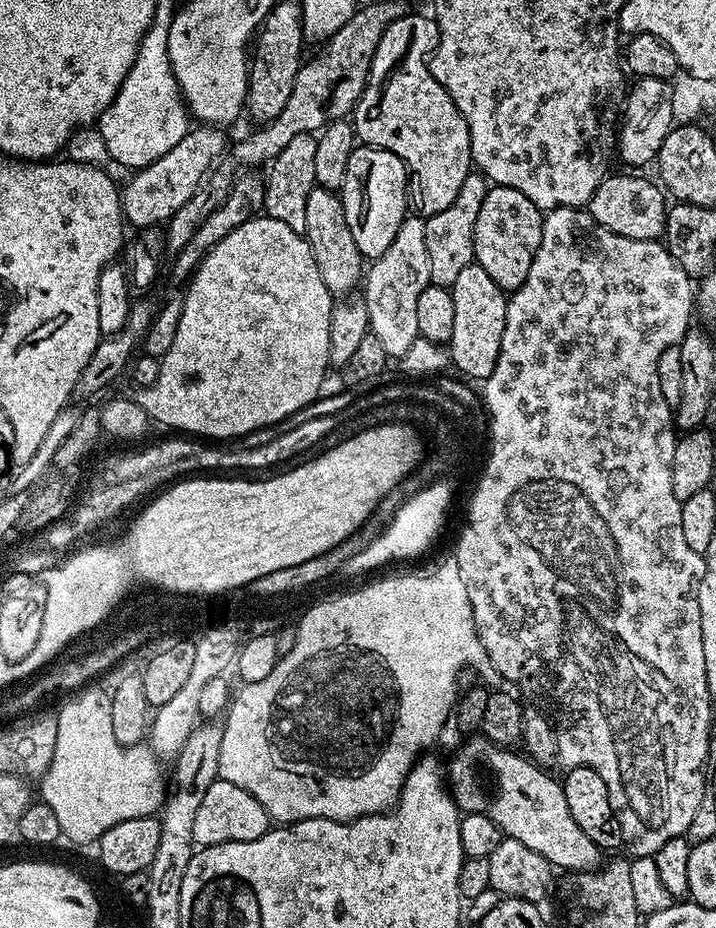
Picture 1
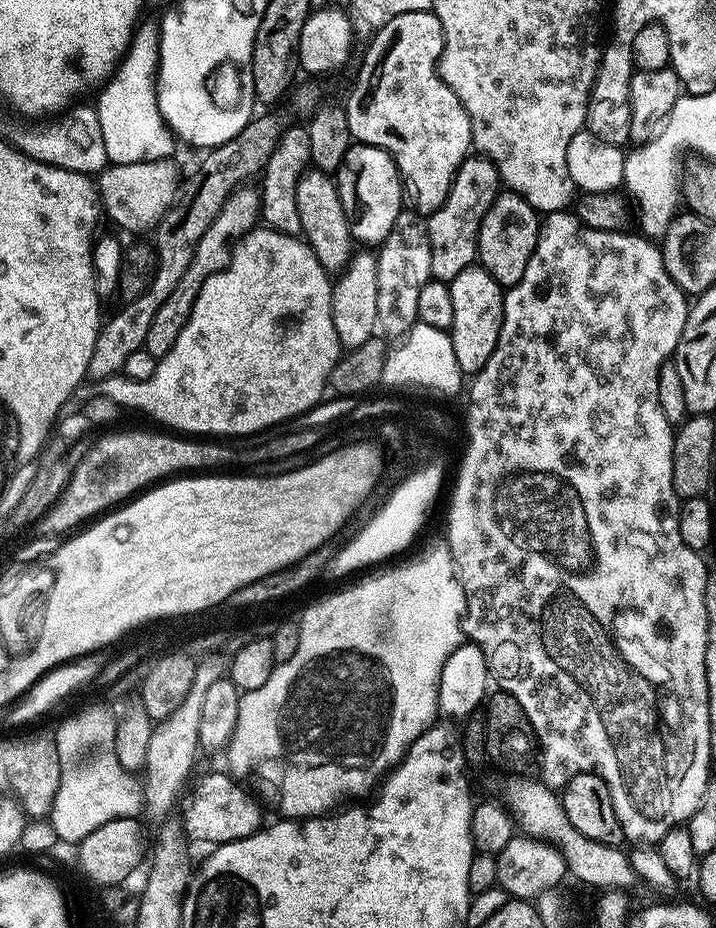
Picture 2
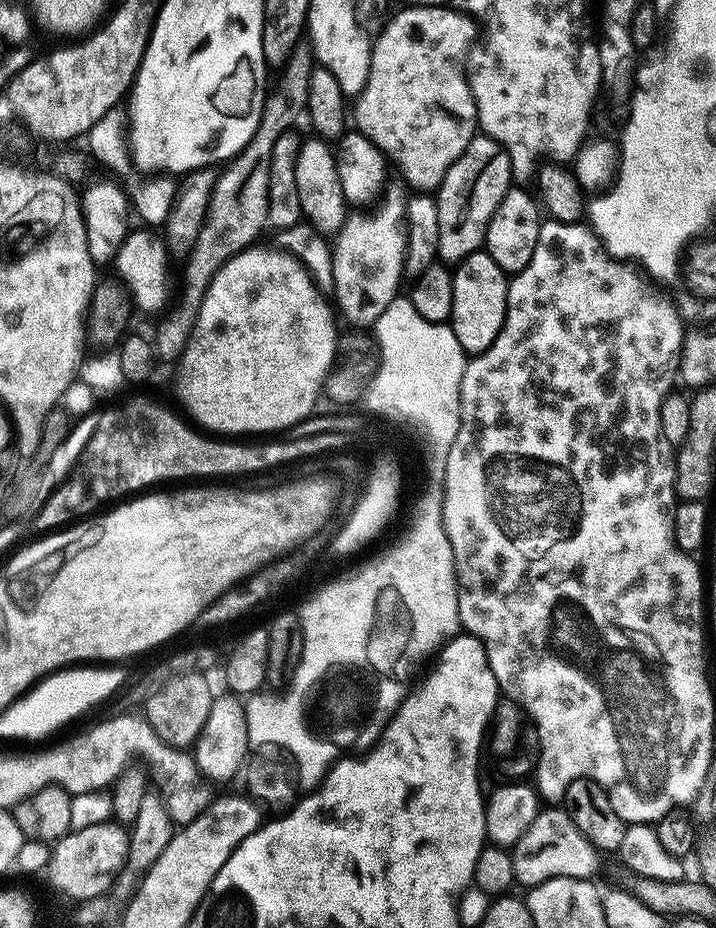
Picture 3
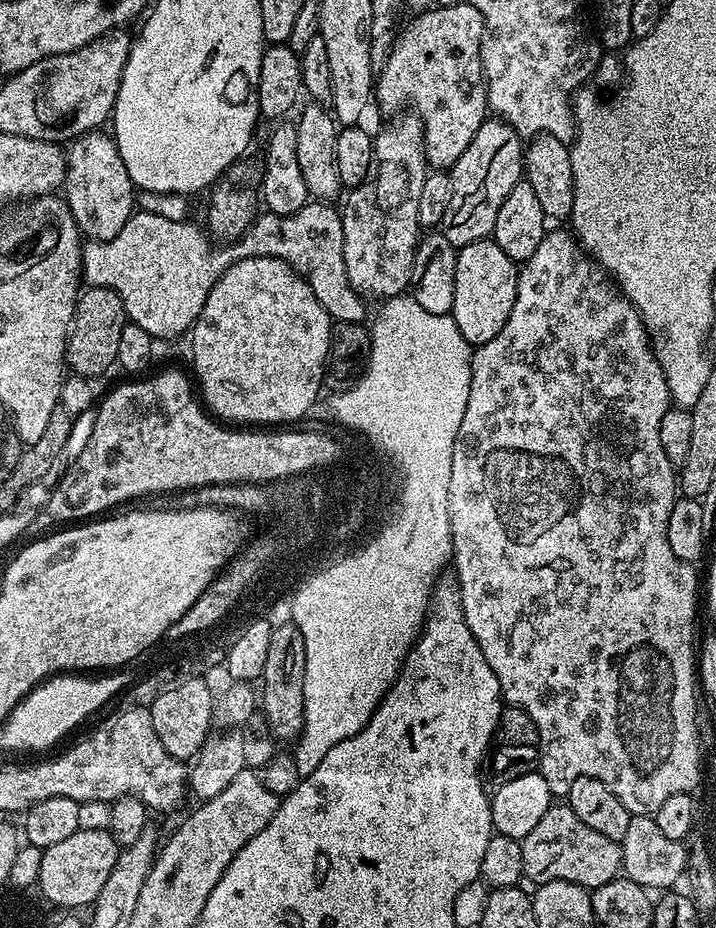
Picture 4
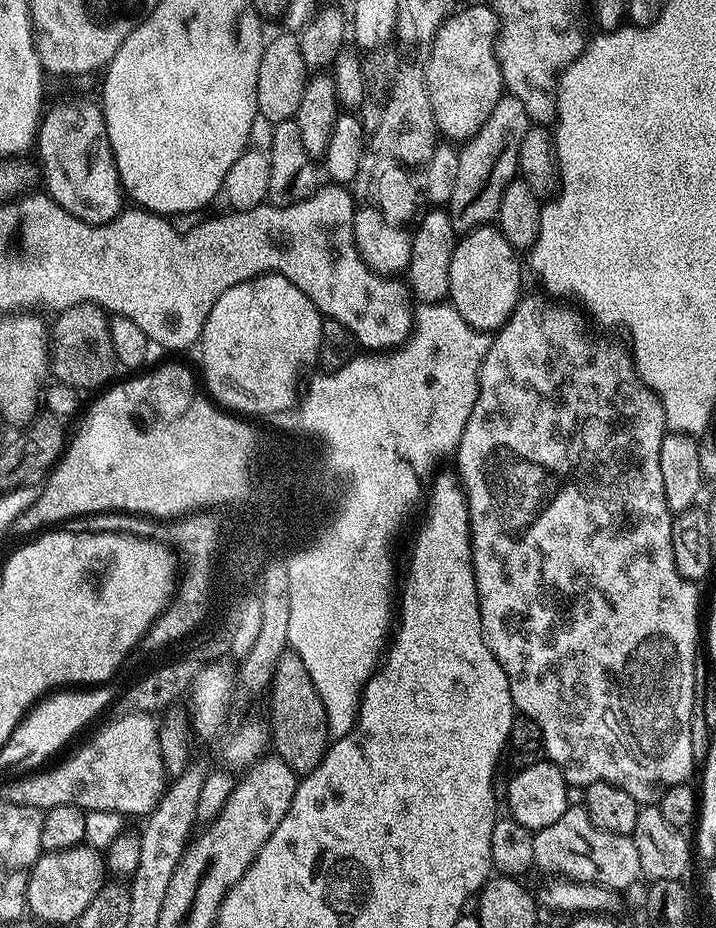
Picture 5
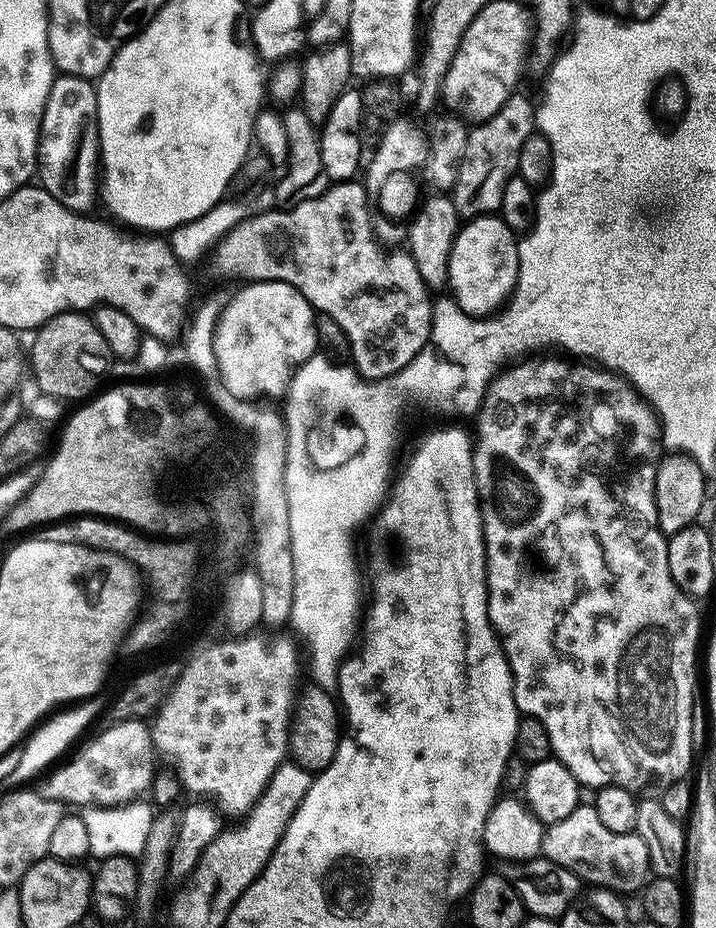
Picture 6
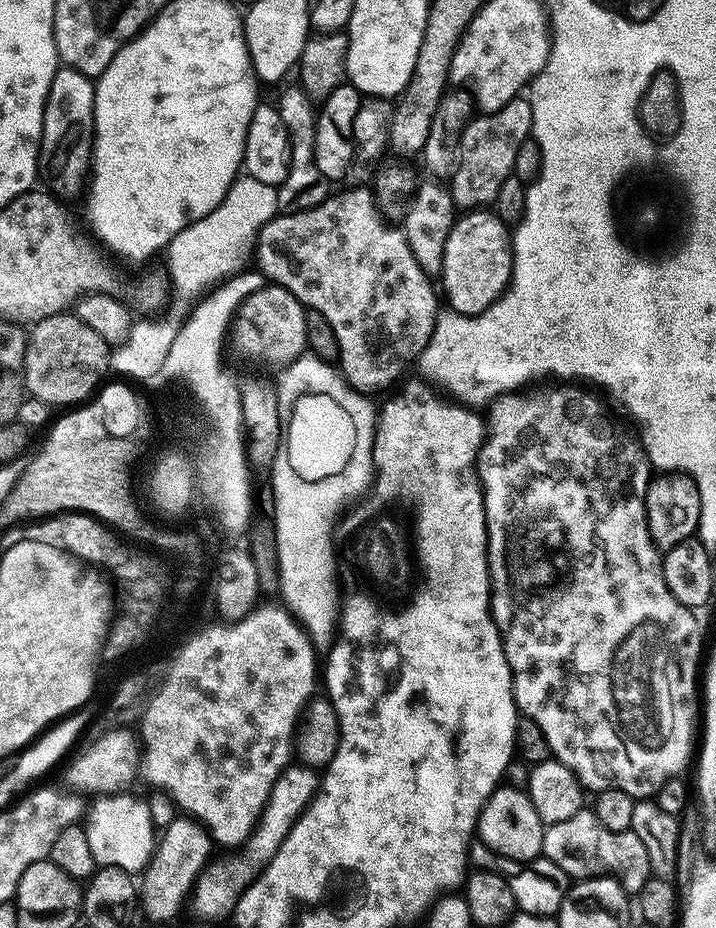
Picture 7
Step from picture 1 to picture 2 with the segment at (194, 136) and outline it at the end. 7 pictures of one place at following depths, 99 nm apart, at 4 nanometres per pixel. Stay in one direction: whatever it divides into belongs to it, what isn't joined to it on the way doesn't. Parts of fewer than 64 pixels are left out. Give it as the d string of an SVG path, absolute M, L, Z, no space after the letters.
M171 159L112 162L101 169L94 183L100 193L103 215L128 232L140 232L159 224L178 195L176 164Z

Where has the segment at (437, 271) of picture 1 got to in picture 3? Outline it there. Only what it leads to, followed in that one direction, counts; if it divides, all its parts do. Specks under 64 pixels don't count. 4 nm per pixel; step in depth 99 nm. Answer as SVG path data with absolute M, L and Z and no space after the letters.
M483 134L473 136L470 146L466 146L458 162L450 166L446 178L440 183L434 196L438 210L438 256L445 265L455 266L470 254L479 252L485 247L484 235L490 226L490 218L494 210L498 210L498 202L502 202L502 198L513 184L510 158L502 145L494 142L494 138Z

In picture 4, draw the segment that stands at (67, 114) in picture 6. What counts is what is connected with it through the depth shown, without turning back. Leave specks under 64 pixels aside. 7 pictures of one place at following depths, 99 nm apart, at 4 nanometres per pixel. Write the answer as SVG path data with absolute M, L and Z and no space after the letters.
M93 130L69 143L62 194L81 235L91 240L109 241L121 233L135 211L136 187L118 154L115 141L102 133Z

